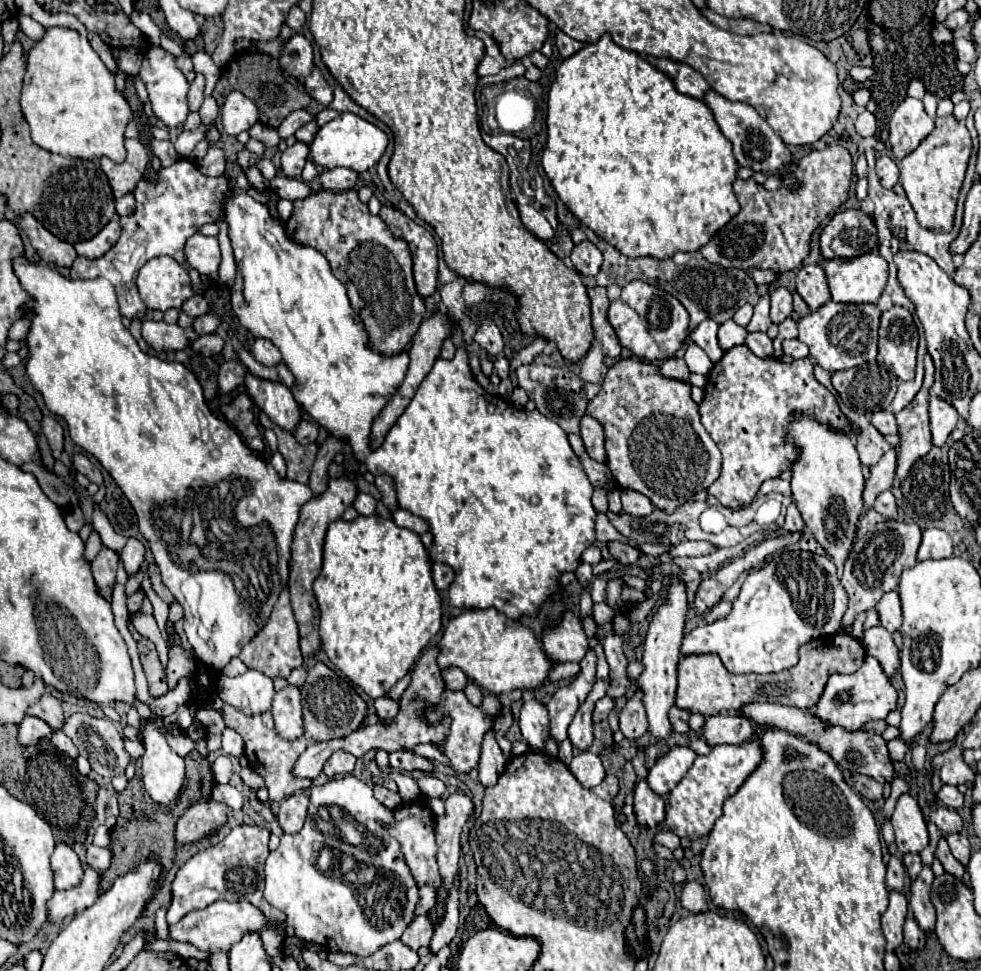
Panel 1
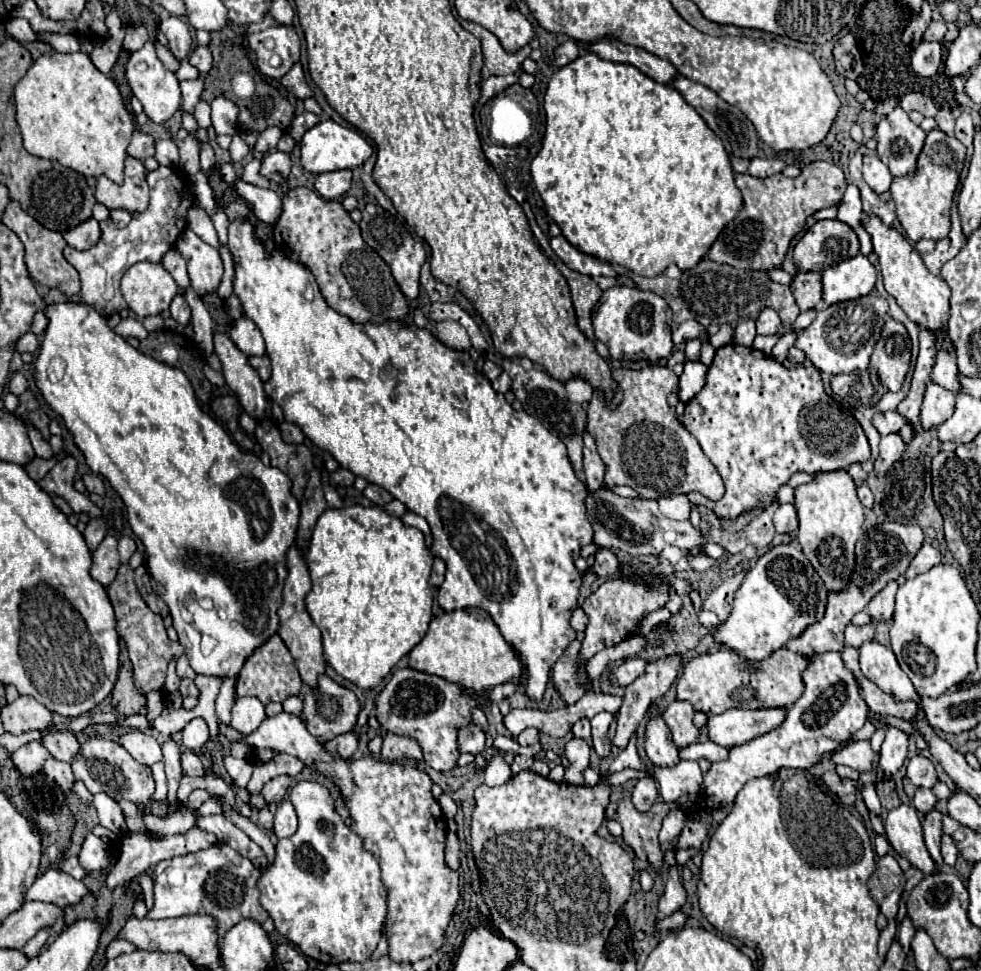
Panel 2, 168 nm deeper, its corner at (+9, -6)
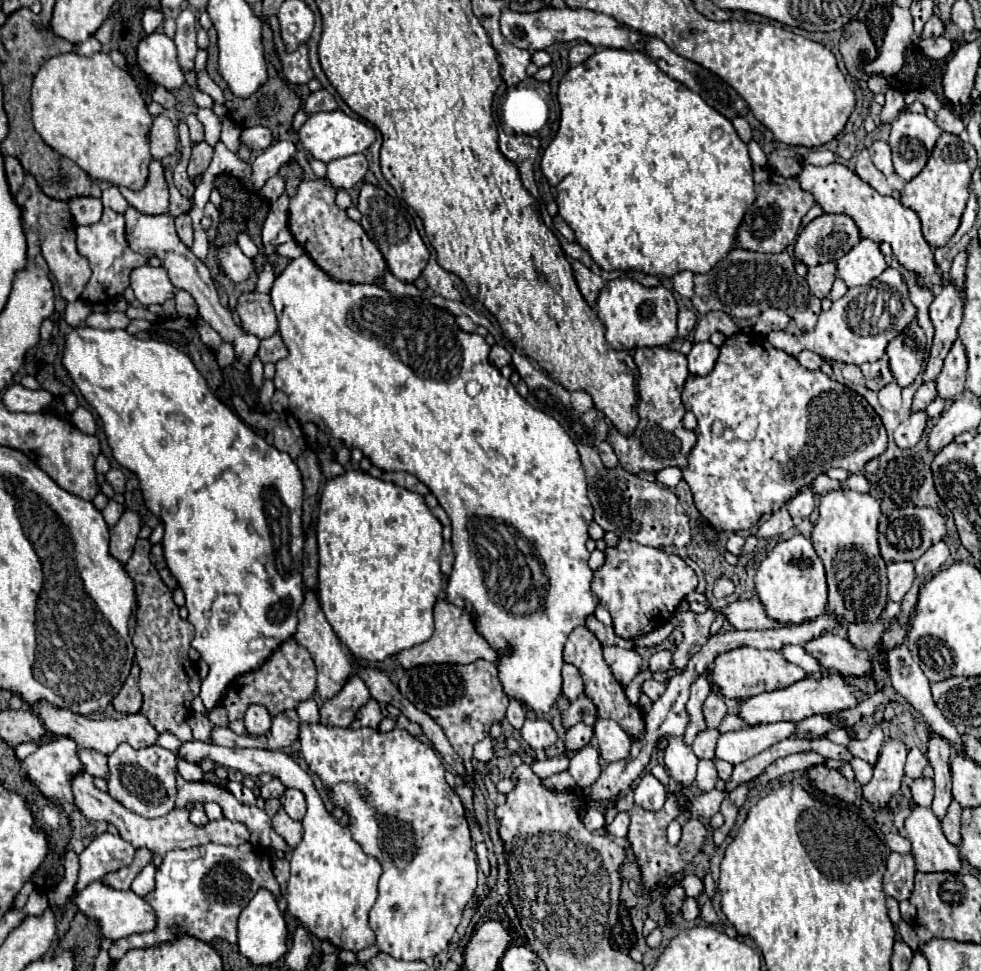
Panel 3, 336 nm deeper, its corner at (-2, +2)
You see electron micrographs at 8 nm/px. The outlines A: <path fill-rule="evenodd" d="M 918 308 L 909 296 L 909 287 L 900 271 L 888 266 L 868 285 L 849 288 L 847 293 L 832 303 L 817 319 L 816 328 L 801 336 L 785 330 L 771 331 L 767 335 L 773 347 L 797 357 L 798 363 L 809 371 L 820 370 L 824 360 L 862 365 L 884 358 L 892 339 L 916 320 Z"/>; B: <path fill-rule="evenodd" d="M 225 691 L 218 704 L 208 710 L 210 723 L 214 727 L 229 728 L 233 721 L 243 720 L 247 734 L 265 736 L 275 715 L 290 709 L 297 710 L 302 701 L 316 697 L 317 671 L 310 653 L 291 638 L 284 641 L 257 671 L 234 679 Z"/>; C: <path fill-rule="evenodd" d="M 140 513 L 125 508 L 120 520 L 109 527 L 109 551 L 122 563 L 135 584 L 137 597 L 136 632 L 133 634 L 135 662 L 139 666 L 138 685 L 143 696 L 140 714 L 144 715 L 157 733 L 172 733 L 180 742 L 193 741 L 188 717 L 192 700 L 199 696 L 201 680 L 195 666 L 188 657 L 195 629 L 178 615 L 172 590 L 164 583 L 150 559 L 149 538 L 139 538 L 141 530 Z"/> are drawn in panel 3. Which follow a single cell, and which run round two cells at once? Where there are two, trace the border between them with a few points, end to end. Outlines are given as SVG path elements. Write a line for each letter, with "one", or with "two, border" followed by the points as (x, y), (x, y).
A: two, border (796, 356), (803, 349), (808, 349), (819, 354), (824, 359)
B: two, border (272, 717), (261, 704), (253, 703), (245, 711), (243, 720)
C: two, border (139, 538), (134, 543), (131, 554), (124, 565)

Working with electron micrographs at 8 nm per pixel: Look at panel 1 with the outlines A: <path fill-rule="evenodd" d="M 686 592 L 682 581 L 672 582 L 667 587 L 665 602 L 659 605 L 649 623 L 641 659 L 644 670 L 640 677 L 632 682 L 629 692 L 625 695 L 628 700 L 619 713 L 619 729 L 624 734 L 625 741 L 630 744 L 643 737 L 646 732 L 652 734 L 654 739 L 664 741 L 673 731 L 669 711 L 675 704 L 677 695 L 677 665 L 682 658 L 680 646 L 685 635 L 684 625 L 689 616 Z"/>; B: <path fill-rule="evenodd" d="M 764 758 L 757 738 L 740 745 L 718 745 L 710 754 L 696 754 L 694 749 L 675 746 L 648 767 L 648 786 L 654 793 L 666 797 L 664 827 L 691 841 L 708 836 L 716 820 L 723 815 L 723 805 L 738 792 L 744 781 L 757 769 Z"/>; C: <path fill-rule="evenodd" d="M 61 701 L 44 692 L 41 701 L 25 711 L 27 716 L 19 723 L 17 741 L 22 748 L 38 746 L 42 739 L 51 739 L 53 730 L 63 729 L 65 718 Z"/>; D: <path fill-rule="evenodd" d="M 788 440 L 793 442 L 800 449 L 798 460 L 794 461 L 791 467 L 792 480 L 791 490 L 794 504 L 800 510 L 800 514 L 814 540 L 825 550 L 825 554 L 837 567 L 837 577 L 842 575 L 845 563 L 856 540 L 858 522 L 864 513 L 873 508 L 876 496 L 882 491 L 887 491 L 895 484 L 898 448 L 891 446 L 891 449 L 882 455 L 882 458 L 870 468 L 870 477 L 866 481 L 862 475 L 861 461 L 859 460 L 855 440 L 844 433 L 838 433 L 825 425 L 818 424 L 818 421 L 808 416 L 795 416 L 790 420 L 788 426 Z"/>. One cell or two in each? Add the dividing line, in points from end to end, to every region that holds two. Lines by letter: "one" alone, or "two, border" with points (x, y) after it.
A: two, border (628, 698), (638, 688), (641, 691), (649, 731)
B: two, border (698, 755), (683, 776), (666, 797)
C: two, border (27, 716), (37, 716), (53, 729)
D: two, border (866, 481), (862, 492), (862, 510), (864, 512)

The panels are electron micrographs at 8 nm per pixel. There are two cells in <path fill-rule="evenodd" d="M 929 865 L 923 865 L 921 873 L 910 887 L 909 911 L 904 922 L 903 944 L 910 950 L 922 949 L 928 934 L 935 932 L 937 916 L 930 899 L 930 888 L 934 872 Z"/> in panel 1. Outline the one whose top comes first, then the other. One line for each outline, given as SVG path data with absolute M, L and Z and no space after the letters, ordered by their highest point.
M923 865L921 873L912 881L908 896L909 911L915 917L920 929L927 935L935 932L937 921L935 908L930 899L930 888L934 882L932 871L929 865Z
M908 912L907 918L904 922L903 944L910 950L922 949L927 939L927 934L920 929L913 914Z

